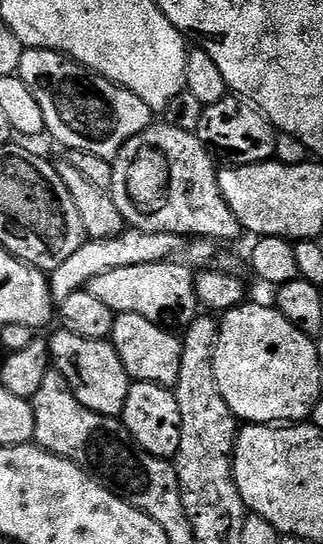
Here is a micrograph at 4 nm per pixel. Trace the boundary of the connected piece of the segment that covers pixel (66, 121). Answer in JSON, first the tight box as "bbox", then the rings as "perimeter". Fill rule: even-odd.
{"bbox":[18,47,154,161],"perimeter":[[[40,47],[25,50],[18,74],[22,81],[26,81],[26,89],[34,93],[38,106],[42,108],[45,132],[49,136],[52,134],[68,151],[94,153],[98,157],[112,161],[132,137],[154,123],[154,113],[137,95],[130,93],[125,87],[117,87],[109,79],[90,77],[81,63],[69,59],[59,51],[44,51]]]}

